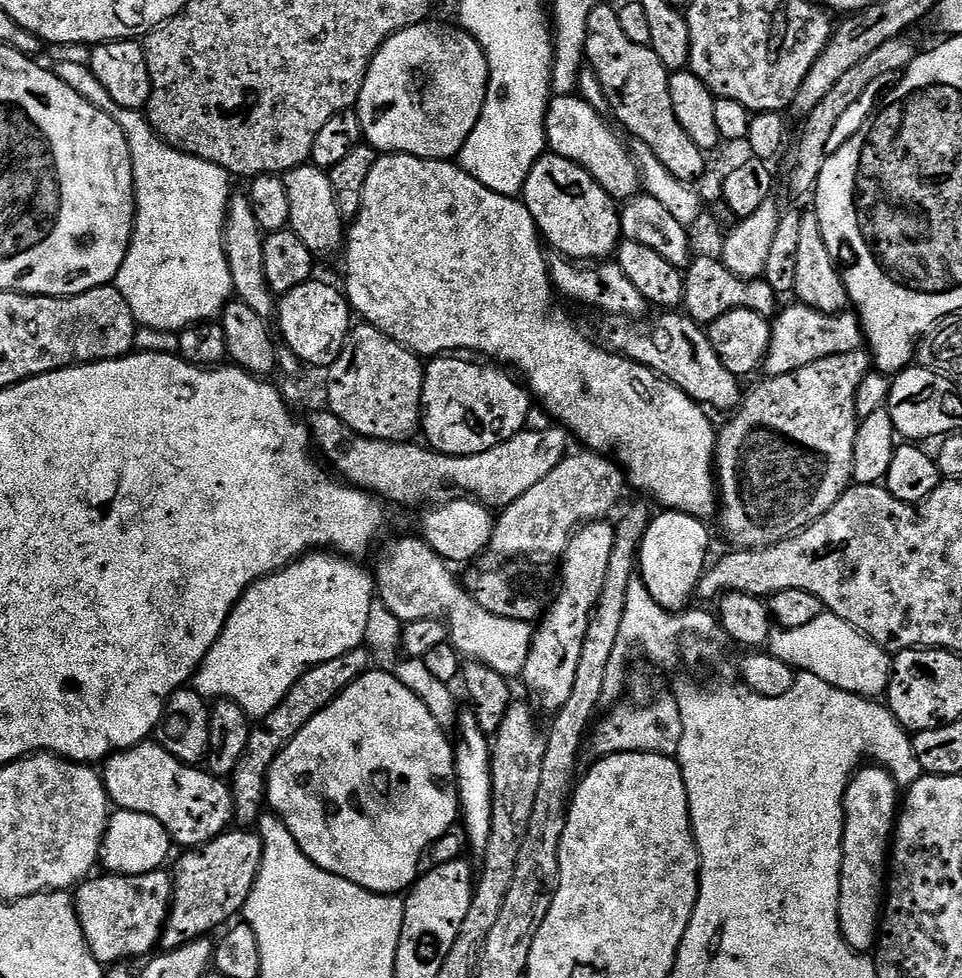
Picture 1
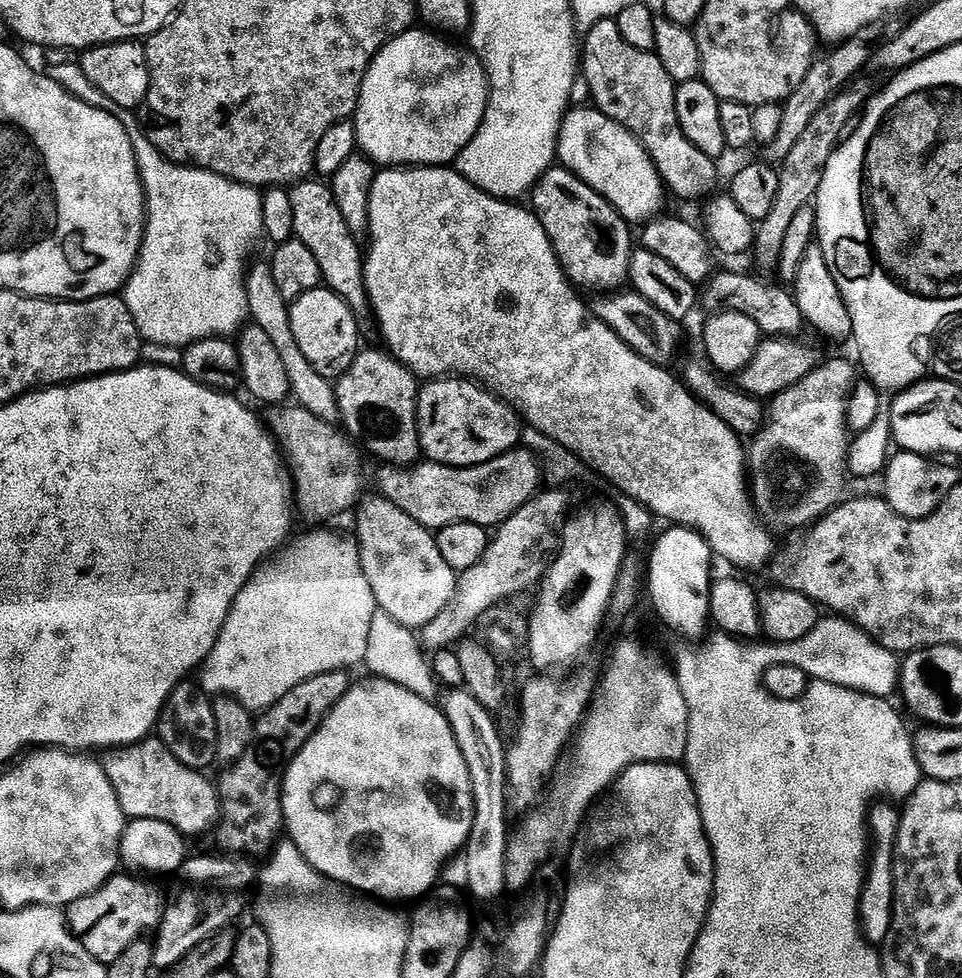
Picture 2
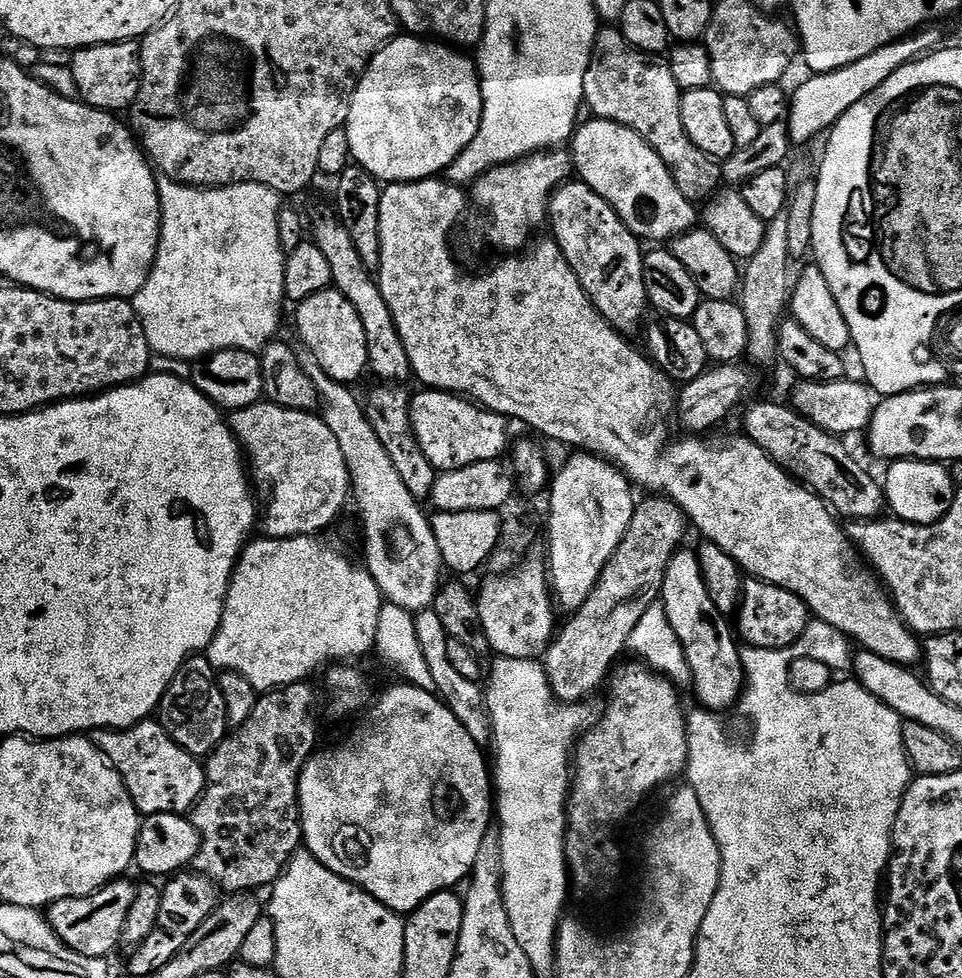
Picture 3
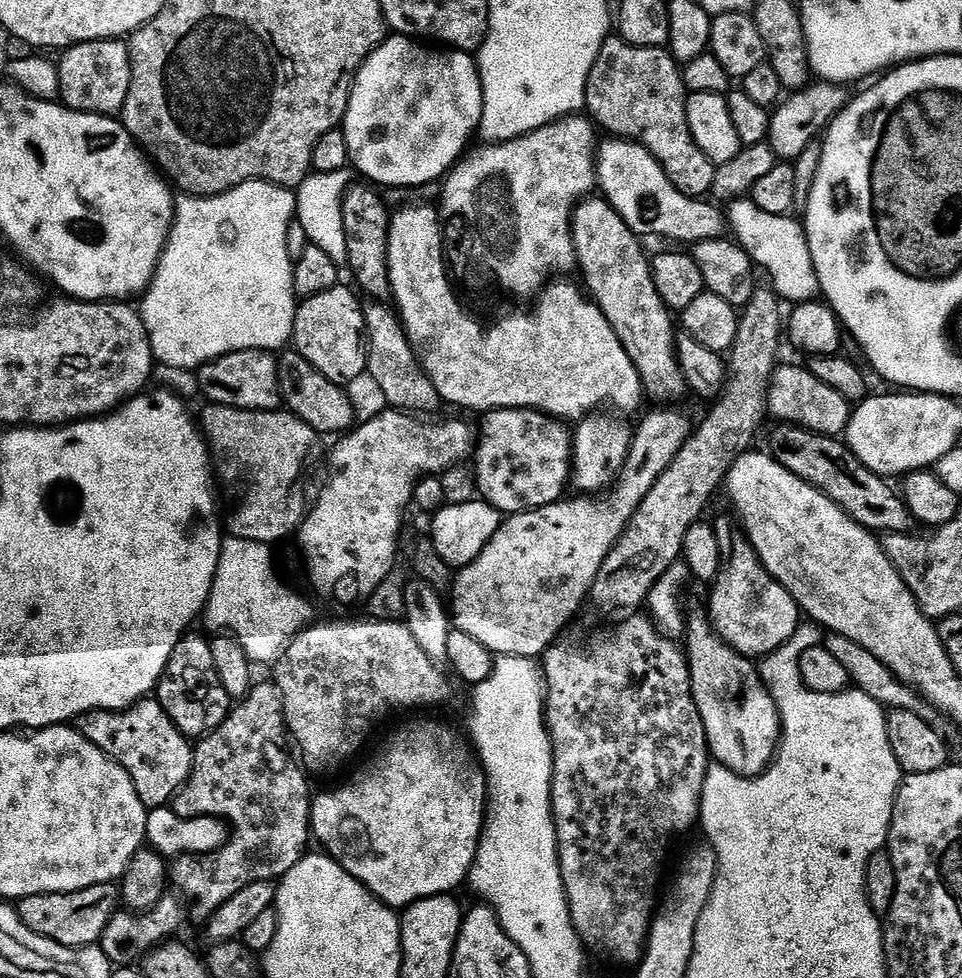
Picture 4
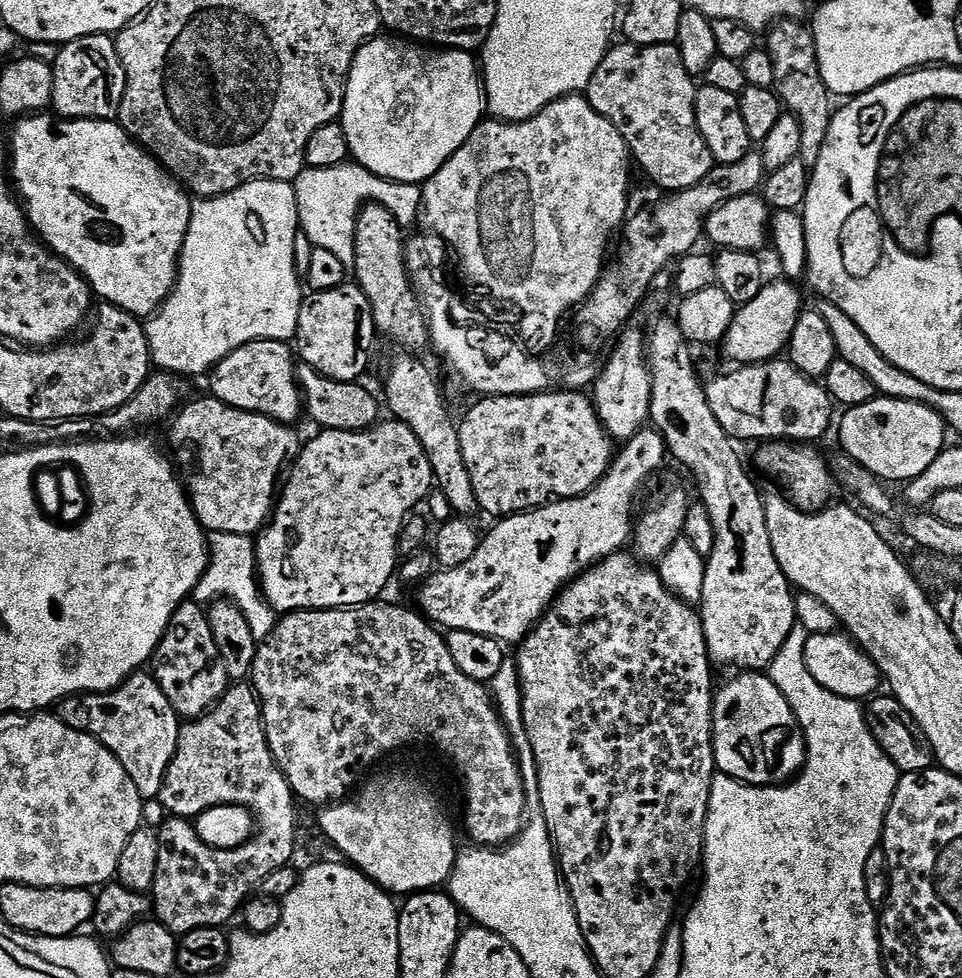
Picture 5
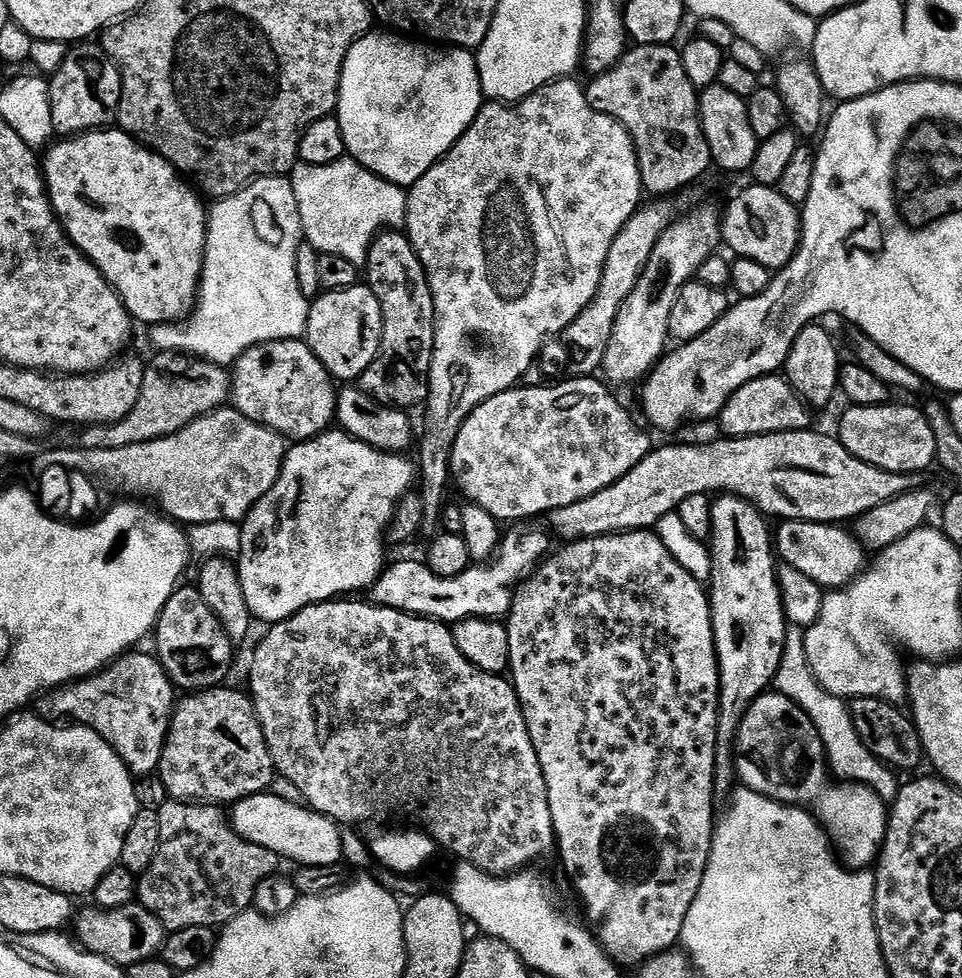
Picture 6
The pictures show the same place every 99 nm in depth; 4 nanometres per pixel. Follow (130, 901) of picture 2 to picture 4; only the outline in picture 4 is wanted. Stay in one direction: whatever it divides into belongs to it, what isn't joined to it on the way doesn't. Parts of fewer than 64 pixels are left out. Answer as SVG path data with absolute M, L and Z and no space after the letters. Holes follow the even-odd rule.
M111 883L90 886L77 892L34 894L19 901L18 911L21 922L34 934L50 938L67 948L90 948L99 945L102 934L108 930L121 904L119 887Z

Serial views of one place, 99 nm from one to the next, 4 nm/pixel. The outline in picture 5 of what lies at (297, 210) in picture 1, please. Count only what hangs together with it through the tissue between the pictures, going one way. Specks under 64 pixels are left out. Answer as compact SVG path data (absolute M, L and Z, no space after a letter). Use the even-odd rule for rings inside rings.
M400 354L392 360L388 368L388 377L384 380L384 396L386 408L393 417L414 430L414 434L426 450L430 458L435 487L446 498L450 498L453 513L472 514L481 511L480 503L474 490L474 482L470 482L470 470L466 470L466 462L462 458L462 442L457 421L452 421L452 412L444 401L444 392L436 381L436 376L420 361L416 354Z

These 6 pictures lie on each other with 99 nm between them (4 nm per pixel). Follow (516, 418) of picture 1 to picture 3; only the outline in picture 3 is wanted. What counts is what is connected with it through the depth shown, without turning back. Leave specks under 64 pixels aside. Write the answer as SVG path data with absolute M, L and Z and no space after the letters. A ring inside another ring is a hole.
M420 390L411 397L410 418L414 426L414 434L418 438L418 446L422 446L422 454L426 454L429 462L435 466L437 473L453 472L466 466L474 466L474 462L490 462L500 460L509 451L509 421L489 408L481 408L471 399L454 392L439 390Z

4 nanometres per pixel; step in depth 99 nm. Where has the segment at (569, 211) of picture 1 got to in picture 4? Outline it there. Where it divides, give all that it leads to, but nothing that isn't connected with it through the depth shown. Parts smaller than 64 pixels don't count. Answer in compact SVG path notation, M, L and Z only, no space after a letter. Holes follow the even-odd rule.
M585 198L576 206L572 214L572 241L576 251L576 262L578 272L584 275L583 287L587 295L606 314L606 322L618 334L618 342L630 354L630 362L638 370L638 374L644 383L645 393L652 396L656 402L676 402L684 396L684 392L689 391L688 383L684 377L684 372L680 369L680 360L676 356L677 329L672 329L673 313L662 302L658 290L654 286L652 277L652 265L649 257L644 257L644 248L641 237L626 226L623 218L612 209L611 204L603 198Z

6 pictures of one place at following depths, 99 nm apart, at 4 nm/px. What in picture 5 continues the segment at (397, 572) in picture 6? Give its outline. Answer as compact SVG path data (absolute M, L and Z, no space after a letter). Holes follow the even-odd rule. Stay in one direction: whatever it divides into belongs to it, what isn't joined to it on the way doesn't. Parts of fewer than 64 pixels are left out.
M645 426L641 428L638 434L634 434L634 438L630 438L624 445L624 448L615 453L611 467L608 468L606 475L598 481L595 486L588 492L583 492L580 496L572 496L569 500L562 500L559 498L553 499L552 503L545 504L542 508L533 508L531 512L517 512L515 516L505 516L497 519L496 524L489 532L483 533L478 550L474 554L474 558L469 558L468 561L462 562L462 566L454 566L453 568L446 568L437 571L435 574L428 577L423 581L422 587L424 588L420 592L420 604L423 615L427 617L429 621L435 622L441 629L444 630L470 630L474 634L486 634L490 638L499 640L501 644L505 646L519 645L526 637L528 633L536 627L540 617L547 612L548 608L552 604L553 600L559 595L561 588L564 585L570 583L570 581L576 579L580 573L585 572L593 564L600 563L605 556L614 556L617 552L621 551L629 543L630 537L634 531L634 516L632 518L632 507L636 504L636 499L640 496L640 491L648 484L648 479L663 466L664 460L666 461L666 449L664 447L664 440L660 437L660 433L651 426Z

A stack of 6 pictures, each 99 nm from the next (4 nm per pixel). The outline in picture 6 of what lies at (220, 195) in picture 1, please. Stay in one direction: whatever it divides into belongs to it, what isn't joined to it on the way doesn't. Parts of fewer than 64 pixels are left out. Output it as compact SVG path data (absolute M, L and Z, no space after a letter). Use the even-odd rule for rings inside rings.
M262 176L258 180L246 185L241 192L226 196L215 201L208 212L208 233L204 247L204 269L200 271L200 286L187 318L170 324L158 324L151 329L153 349L156 352L178 352L186 356L195 356L202 360L209 360L212 364L231 366L246 350L271 340L299 340L308 331L309 297L298 290L298 270L296 269L296 255L302 243L300 230L300 215L298 214L298 198L294 198L294 186L288 176Z

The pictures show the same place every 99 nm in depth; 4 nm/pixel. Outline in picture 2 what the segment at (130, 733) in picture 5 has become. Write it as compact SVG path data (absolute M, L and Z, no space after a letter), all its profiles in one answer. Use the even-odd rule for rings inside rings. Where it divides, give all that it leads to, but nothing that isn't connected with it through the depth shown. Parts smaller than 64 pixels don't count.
M145 738L137 744L109 748L103 753L106 778L118 794L125 817L132 820L157 820L174 826L185 838L200 836L220 817L217 785L208 781L203 771L188 768L158 738Z

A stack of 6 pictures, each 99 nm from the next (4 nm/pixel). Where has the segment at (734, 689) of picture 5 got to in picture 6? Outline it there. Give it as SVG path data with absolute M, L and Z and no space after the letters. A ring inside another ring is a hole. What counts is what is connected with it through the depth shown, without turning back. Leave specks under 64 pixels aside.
M769 690L748 705L734 737L734 772L738 780L740 776L739 783L743 787L752 788L771 800L779 800L781 804L803 806L811 812L849 869L867 869L879 857L888 829L889 805L867 784L835 782L830 777L826 769L824 743L814 722L810 722L808 715L790 698Z

